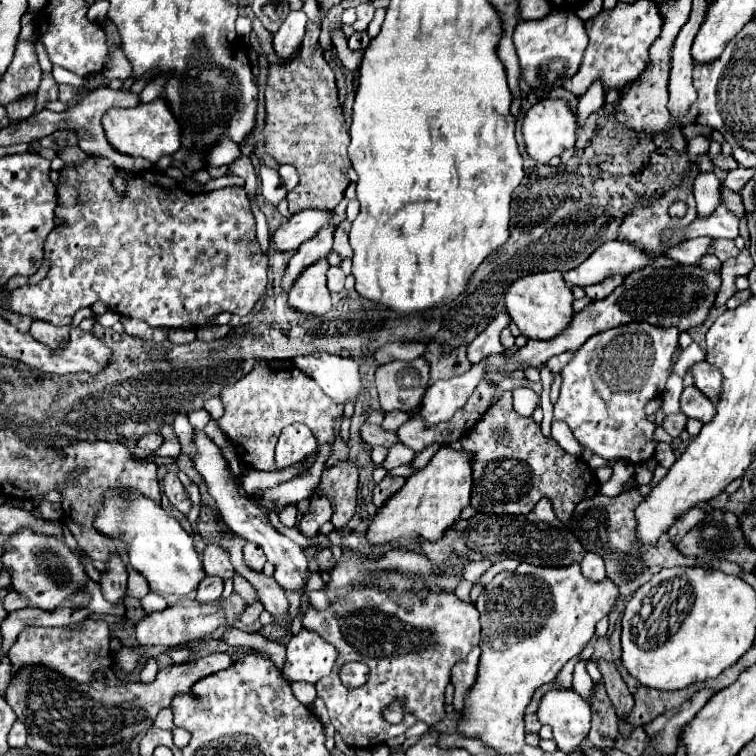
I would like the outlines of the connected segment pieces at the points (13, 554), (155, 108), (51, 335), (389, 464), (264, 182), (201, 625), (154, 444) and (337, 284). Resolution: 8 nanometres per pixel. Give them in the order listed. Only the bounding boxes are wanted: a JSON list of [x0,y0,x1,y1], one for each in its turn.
[[2,532,86,610],[102,98,182,162],[30,320,70,348],[380,443,414,470],[260,166,286,206],[136,592,248,648],[136,434,164,452],[328,266,346,292]]

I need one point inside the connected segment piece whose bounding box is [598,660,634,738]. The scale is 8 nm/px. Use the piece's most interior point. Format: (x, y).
(618, 692)

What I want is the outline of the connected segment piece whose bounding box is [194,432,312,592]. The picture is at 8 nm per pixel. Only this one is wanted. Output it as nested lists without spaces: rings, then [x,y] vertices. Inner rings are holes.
[[[194,432],[196,434],[196,460],[194,460],[194,468],[202,474],[202,478],[206,480],[206,484],[208,484],[208,492],[214,496],[214,500],[216,500],[216,504],[218,504],[218,510],[220,510],[220,514],[222,514],[222,520],[228,524],[228,528],[236,534],[236,536],[240,536],[240,538],[244,538],[244,540],[248,540],[248,542],[254,542],[254,544],[258,544],[262,550],[264,550],[264,554],[266,554],[266,558],[268,558],[268,562],[274,566],[274,578],[276,578],[276,582],[284,588],[284,590],[288,590],[288,592],[304,592],[306,590],[306,578],[312,574],[312,570],[308,568],[308,560],[304,558],[304,554],[302,554],[302,548],[298,546],[298,544],[294,544],[292,540],[288,540],[286,536],[282,536],[272,524],[270,524],[270,520],[268,520],[268,516],[260,510],[260,508],[256,508],[254,504],[250,504],[248,500],[246,500],[246,494],[244,494],[244,490],[242,488],[236,488],[234,486],[234,482],[232,482],[232,474],[230,474],[230,470],[228,470],[228,466],[226,466],[226,460],[224,460],[224,456],[220,454],[220,448],[204,434],[204,432]]]

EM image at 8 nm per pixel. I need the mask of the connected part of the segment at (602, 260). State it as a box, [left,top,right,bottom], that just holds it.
[564,240,656,288]

